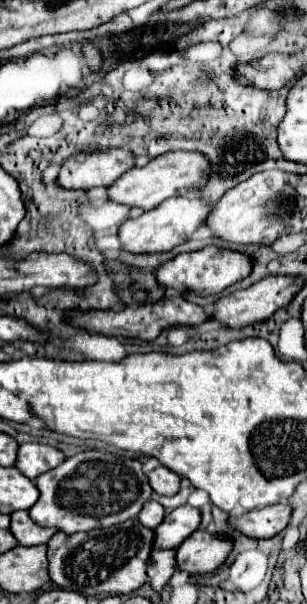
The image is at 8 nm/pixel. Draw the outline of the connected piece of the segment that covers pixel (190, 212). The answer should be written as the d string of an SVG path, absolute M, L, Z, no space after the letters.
M171 197L159 207L145 211L135 219L127 219L119 227L119 241L121 249L129 253L163 253L173 249L175 245L185 243L191 233L205 223L205 215L209 215L209 205L201 199L187 199L187 197Z

